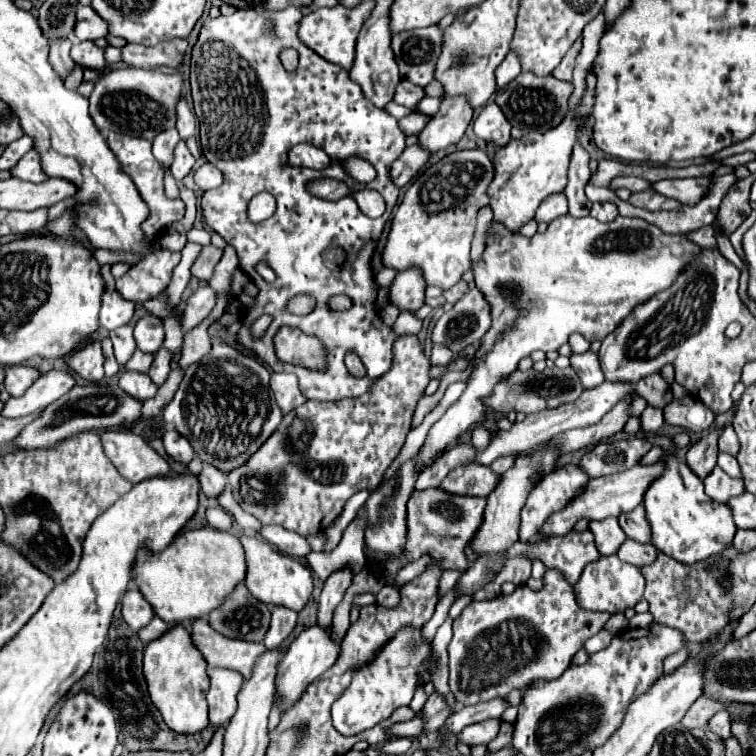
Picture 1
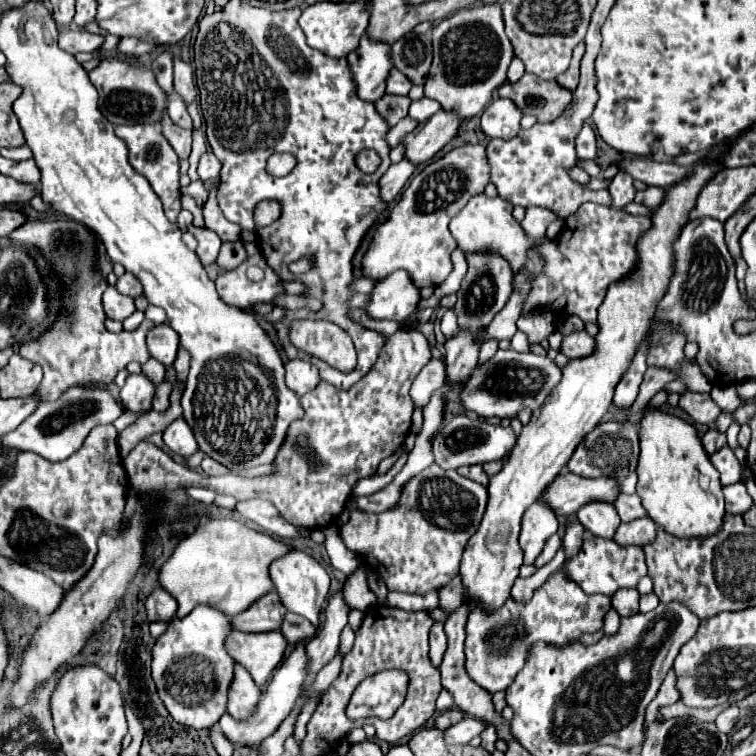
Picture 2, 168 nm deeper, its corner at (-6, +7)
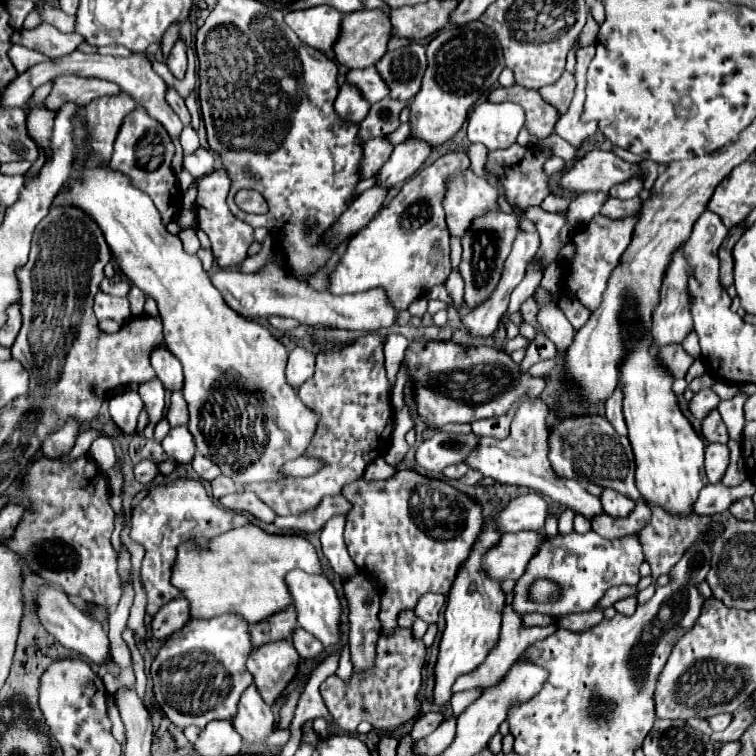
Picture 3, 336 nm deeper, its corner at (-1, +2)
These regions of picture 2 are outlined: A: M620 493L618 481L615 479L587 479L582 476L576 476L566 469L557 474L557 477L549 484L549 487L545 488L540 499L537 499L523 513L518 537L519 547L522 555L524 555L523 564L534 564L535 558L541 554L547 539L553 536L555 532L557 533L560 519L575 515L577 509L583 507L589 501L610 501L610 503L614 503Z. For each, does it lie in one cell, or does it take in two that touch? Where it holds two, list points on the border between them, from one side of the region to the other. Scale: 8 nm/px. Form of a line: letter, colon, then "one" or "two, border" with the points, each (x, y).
A: two, border (539, 499), (550, 509), (560, 518)

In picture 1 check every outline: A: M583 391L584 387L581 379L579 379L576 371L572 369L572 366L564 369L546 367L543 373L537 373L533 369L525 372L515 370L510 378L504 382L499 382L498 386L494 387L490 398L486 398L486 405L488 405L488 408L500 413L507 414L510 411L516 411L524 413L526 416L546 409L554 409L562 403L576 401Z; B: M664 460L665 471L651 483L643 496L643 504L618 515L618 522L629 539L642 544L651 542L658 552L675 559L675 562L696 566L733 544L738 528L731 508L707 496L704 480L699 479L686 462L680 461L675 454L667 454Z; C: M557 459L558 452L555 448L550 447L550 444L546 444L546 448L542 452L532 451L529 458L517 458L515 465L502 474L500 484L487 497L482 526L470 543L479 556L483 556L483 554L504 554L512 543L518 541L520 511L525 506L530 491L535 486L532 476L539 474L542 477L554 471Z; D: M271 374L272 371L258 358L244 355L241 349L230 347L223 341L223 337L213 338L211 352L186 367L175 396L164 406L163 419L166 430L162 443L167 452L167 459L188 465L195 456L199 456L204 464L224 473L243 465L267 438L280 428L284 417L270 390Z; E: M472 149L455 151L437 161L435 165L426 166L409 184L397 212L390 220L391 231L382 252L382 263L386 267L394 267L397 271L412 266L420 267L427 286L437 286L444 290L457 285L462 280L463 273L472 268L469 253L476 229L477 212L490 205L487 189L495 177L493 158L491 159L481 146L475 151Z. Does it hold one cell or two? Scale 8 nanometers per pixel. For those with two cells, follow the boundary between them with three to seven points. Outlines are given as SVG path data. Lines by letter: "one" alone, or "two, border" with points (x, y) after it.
A: one
B: two, border (643, 504), (650, 526), (651, 541)
C: one
D: two, border (166, 429), (171, 427), (176, 430), (186, 439), (196, 455)
E: one

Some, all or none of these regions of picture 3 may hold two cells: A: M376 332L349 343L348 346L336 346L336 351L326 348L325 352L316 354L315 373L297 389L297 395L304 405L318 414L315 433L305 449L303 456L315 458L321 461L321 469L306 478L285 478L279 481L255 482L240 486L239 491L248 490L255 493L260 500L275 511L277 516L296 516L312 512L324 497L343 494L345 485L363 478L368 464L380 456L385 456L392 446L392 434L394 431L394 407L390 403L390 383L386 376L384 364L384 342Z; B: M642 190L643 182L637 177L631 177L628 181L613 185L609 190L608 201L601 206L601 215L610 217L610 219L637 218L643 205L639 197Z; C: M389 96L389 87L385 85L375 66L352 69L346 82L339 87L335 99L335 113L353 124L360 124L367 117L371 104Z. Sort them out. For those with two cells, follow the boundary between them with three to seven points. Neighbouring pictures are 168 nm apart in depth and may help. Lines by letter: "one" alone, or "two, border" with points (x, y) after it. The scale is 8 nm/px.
A: one
B: two, border (638, 196), (627, 199), (609, 197)
C: two, border (346, 82), (354, 85), (370, 104)

